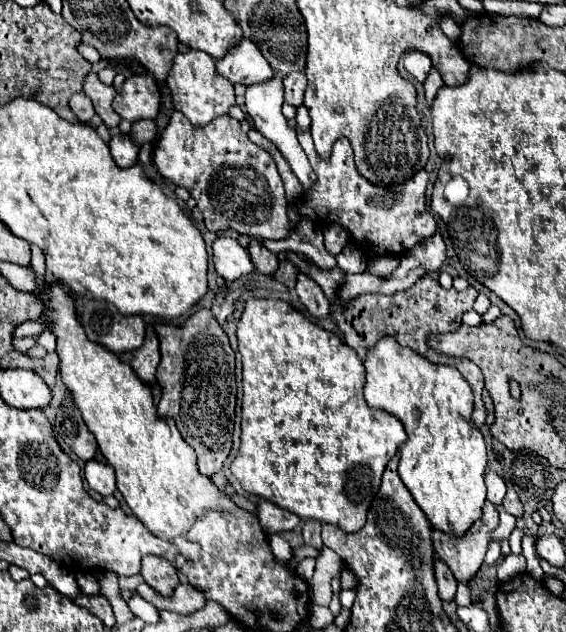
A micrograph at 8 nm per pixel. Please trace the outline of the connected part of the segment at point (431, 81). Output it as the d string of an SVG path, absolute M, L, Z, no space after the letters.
M431 69L429 77L427 77L427 81L425 81L425 95L427 95L429 105L433 103L433 99L435 99L435 95L437 95L437 91L439 91L441 87L443 87L443 79L441 79L439 71L437 71L437 69Z

